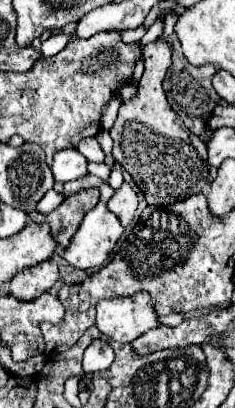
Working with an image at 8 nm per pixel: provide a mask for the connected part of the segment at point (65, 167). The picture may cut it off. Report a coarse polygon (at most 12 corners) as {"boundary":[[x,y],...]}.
{"boundary":[[77,149],[57,151],[51,171],[67,183],[87,175],[89,165]]}

